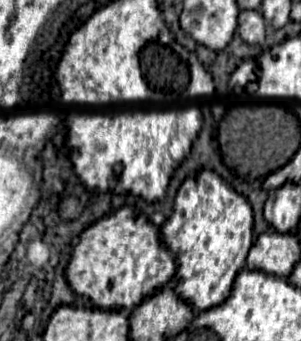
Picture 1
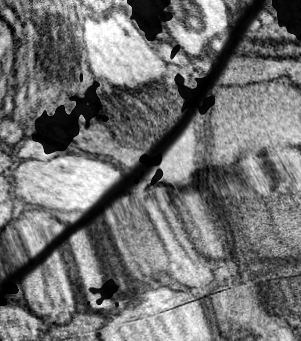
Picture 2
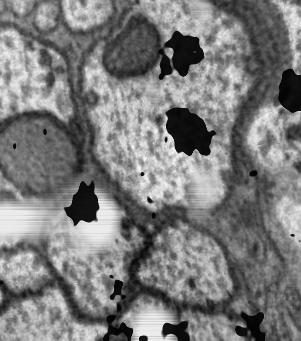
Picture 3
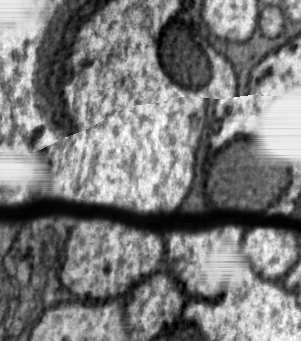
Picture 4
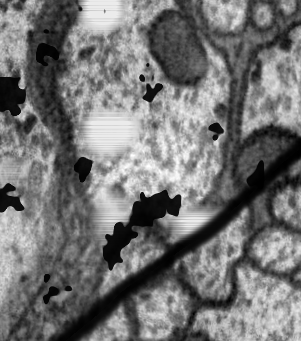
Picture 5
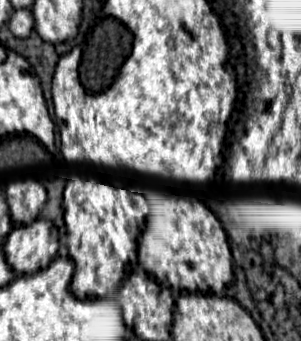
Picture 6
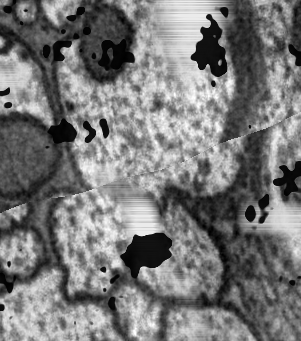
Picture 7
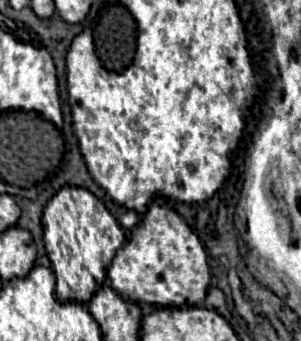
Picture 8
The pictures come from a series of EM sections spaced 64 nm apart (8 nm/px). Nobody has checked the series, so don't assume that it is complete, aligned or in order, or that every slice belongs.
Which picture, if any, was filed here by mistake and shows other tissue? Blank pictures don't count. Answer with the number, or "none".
2

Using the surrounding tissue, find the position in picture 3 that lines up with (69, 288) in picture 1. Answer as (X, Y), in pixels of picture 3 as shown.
(237, 301)

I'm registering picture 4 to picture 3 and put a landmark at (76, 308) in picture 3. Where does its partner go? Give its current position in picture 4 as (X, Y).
(217, 288)

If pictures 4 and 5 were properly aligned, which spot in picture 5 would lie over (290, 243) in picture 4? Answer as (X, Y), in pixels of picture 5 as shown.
(296, 246)

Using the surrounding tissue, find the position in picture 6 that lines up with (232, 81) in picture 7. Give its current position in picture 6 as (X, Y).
(229, 88)

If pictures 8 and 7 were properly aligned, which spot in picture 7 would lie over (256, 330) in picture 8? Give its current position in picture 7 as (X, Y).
(269, 325)

